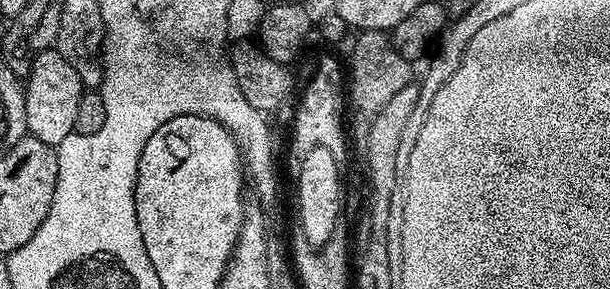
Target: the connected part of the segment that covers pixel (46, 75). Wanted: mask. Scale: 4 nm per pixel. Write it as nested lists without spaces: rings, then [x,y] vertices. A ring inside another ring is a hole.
[[[54,47],[38,52],[27,69],[29,81],[24,81],[25,126],[28,135],[39,138],[44,144],[59,145],[63,138],[74,135],[75,113],[83,95],[83,85],[79,74],[71,62],[67,62]]]

